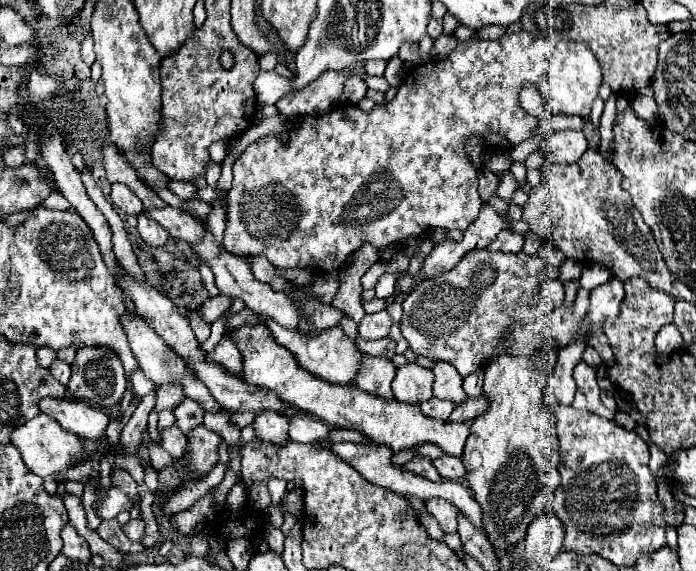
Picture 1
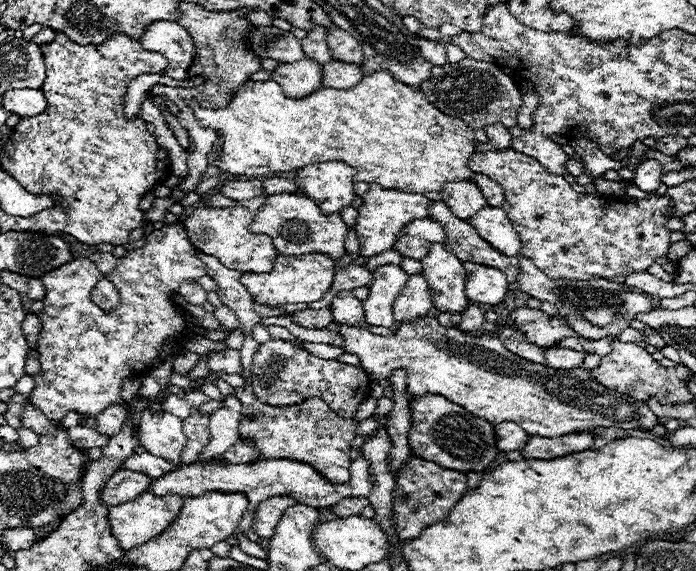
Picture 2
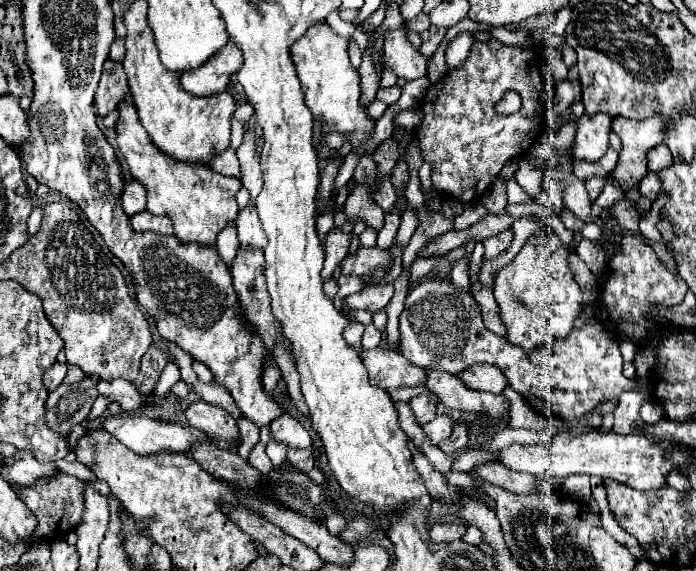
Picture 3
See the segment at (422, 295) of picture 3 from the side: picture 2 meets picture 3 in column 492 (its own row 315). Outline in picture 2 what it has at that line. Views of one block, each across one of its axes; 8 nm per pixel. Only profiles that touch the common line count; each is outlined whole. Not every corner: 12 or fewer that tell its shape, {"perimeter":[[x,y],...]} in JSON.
{"perimeter":[[352,292],[332,298],[336,324],[360,326],[364,306]]}

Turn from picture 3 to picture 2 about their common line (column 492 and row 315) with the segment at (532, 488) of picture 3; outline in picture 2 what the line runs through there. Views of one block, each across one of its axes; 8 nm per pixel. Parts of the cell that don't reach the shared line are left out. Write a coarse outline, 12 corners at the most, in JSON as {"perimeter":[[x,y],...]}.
{"perimeter":[[478,306],[462,312],[460,330],[478,332],[486,322]]}

